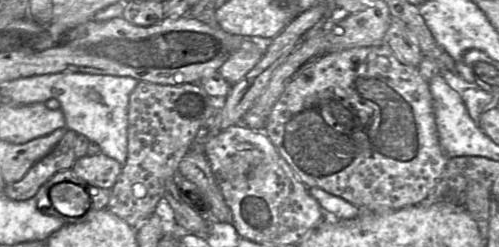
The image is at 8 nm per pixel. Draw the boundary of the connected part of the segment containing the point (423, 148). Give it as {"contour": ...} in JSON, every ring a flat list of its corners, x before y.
{"contour":[[382,43,375,46,357,47,342,51,336,51,326,54,323,57,319,58,317,61,311,64,308,68,306,68,301,74,299,74,288,84,288,86,286,87,280,98,276,101,276,103,274,104,273,108,271,109,268,115,267,122,264,128,264,133,269,138,271,143,274,145,280,156,290,166,294,174,307,188,318,188,329,194,338,196,346,200,347,202,355,205,356,207,360,208,362,211,400,210,409,206,415,206,419,204,422,200,424,200,427,197,429,192,434,188,449,160,449,157,445,154,439,141,437,125,435,120,434,103,432,95,430,93,429,83,422,78,417,67,412,67,401,63,393,55,391,49,386,43]]}

